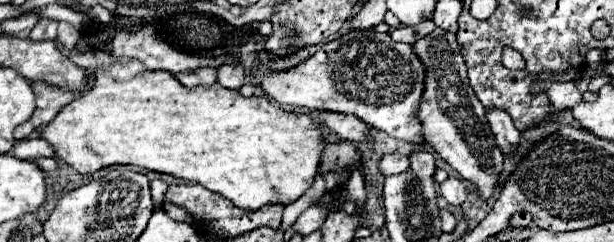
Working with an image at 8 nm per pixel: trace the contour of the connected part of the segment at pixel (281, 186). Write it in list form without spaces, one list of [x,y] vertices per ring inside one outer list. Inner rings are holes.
[[[95,50],[99,53],[99,63],[93,67],[95,72],[95,83],[77,99],[73,99],[69,105],[65,105],[55,119],[43,127],[41,131],[41,139],[45,139],[53,151],[55,151],[55,159],[65,161],[67,165],[71,165],[75,171],[79,171],[81,175],[93,175],[95,171],[99,171],[101,167],[107,165],[137,165],[149,171],[159,171],[159,173],[169,173],[173,177],[179,179],[187,179],[187,181],[195,181],[201,183],[203,187],[207,187],[209,191],[215,191],[219,195],[223,195],[225,199],[233,201],[237,207],[241,209],[259,209],[259,205],[267,205],[267,203],[291,203],[295,199],[299,199],[305,189],[311,187],[313,177],[317,173],[317,165],[319,165],[319,157],[321,157],[321,149],[323,149],[323,139],[321,139],[321,129],[319,125],[305,113],[289,113],[283,111],[281,107],[273,105],[267,97],[243,97],[239,91],[229,91],[221,85],[213,85],[213,87],[195,87],[195,89],[187,89],[185,85],[181,85],[171,73],[167,71],[149,71],[145,69],[137,59],[115,59],[105,51]]]

